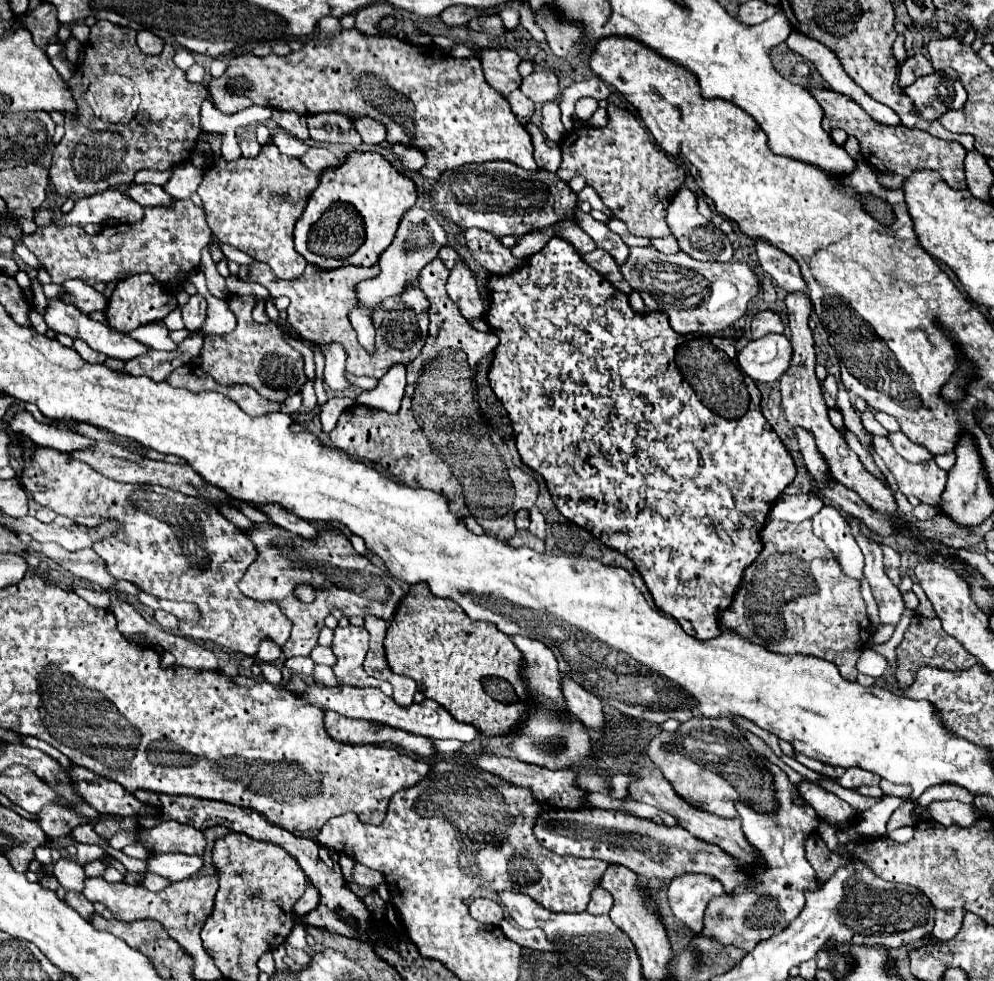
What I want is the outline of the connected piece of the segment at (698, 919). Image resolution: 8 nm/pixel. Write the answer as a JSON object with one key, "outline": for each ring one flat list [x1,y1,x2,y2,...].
{"outline":[[681,874,667,886,667,900,675,918,695,934,703,930,707,902,717,896,723,896,723,886,707,874]]}

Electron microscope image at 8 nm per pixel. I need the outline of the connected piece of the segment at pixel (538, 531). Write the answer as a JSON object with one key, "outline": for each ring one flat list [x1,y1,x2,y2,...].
{"outline":[[537,506,531,508,531,526,529,526,529,532,541,540,547,538,547,532,545,532,545,518,541,514,541,510]]}

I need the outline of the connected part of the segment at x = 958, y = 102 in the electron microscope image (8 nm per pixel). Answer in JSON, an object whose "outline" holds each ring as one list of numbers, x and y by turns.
{"outline":[[939,70,939,72,933,72,929,76,917,78,911,86,903,88,903,94,907,94,915,102,915,108,917,108,919,116,927,118,927,120,937,120,943,112,961,108,965,104,965,100,967,100,967,92,961,86,955,70]]}

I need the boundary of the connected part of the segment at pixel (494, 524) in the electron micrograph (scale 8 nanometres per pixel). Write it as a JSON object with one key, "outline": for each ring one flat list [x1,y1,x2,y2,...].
{"outline":[[507,510,505,516,489,518,489,520,483,524,483,528,485,528,491,536,497,536,497,538,501,538,501,540,509,540,509,538,515,536,515,530,517,530,515,524,511,522,511,514,513,514,513,510]]}

